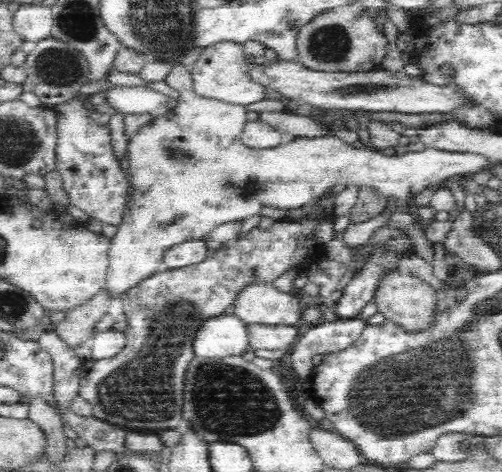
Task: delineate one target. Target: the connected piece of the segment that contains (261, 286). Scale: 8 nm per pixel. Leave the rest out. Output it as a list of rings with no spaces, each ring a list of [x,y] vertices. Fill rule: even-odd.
[[[251,280],[233,298],[234,314],[249,324],[295,326],[301,313],[299,299],[279,290],[273,280]]]

